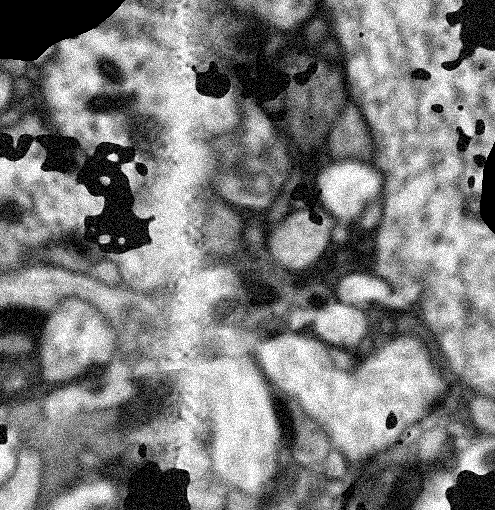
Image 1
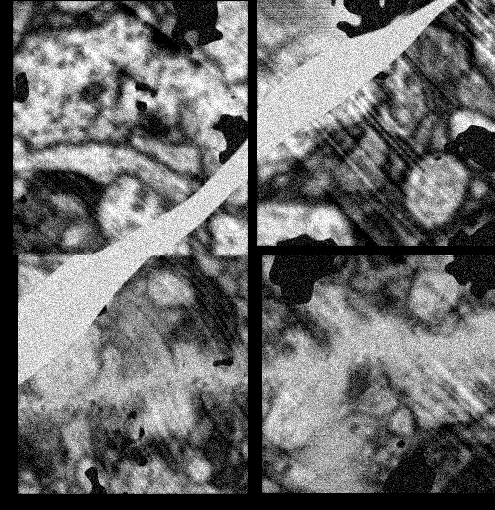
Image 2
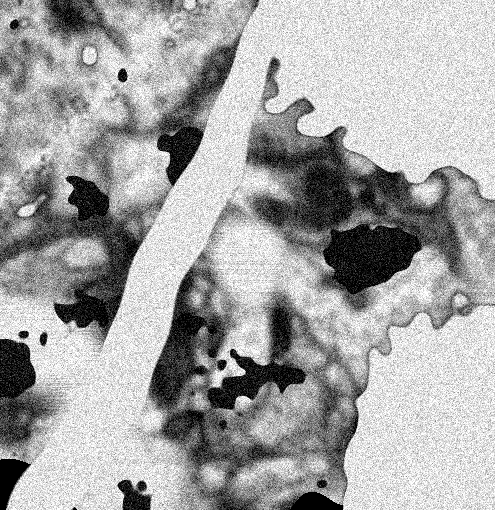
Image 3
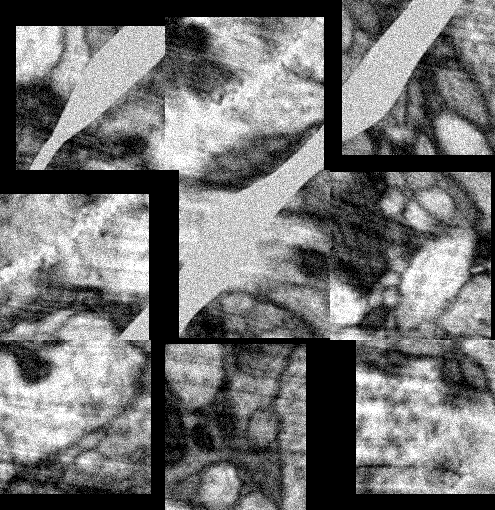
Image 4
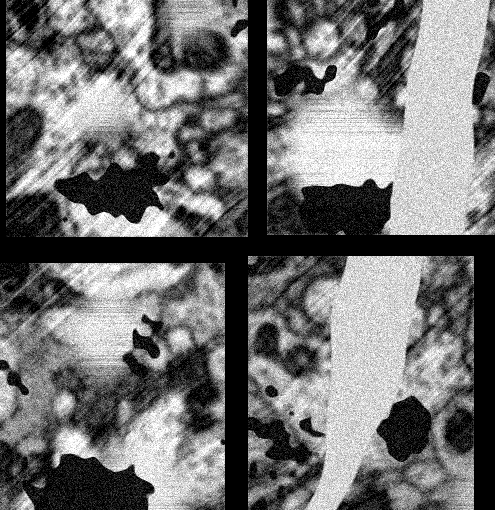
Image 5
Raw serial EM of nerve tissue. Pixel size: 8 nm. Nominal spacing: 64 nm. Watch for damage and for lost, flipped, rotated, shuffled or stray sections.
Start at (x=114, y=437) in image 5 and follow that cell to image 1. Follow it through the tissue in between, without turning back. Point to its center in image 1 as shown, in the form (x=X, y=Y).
(x=211, y=496)

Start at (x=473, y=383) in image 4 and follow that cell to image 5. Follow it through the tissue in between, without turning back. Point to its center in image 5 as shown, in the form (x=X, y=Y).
(x=100, y=42)

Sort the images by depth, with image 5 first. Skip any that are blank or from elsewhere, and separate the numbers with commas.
5, 4, 3, 2, 1

